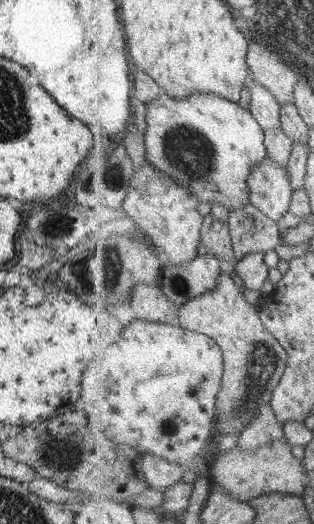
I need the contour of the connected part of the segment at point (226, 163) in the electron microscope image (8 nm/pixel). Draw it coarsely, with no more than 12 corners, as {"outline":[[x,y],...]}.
{"outline":[[215,93],[145,105],[146,160],[201,202],[250,203],[266,131]]}

